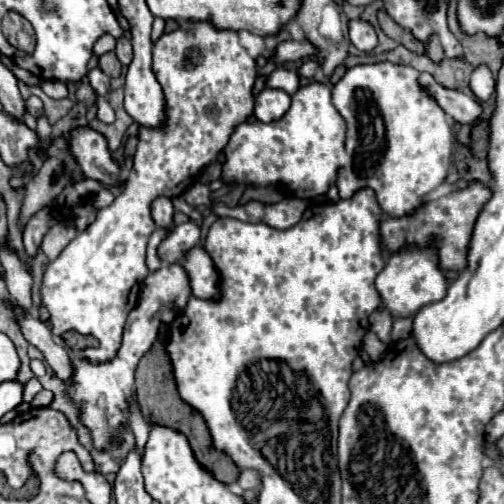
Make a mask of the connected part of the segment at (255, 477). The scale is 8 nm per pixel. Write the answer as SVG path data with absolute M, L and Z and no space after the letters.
M243 470L237 478L237 484L243 488L243 490L249 490L249 488L257 488L259 486L259 474L255 470Z

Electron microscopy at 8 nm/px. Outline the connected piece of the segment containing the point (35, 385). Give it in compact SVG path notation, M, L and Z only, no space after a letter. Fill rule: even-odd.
M32 378L24 388L23 402L31 403L35 395L43 389L37 378Z

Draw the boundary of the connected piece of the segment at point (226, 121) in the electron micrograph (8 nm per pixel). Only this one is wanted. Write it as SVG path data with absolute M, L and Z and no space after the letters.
M197 22L187 28L181 26L171 34L163 34L153 46L153 72L165 92L167 126L163 130L139 130L139 144L133 158L135 164L121 194L111 206L101 208L97 212L97 220L87 230L79 232L71 244L53 262L49 262L39 288L41 304L49 312L53 336L63 336L65 332L73 330L99 340L99 347L87 348L77 355L78 358L91 360L93 364L108 361L117 352L125 318L138 303L141 285L149 274L145 266L145 248L155 230L149 204L157 196L181 196L193 184L193 180L197 180L199 172L227 146L235 128L253 114L251 90L255 84L255 60L249 58L247 50L239 44L237 32L233 30L217 30L209 22Z

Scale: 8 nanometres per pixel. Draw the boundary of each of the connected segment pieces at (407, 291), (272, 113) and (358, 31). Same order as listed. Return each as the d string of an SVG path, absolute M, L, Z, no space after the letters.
M407 248L407 250L401 250L399 254L393 254L387 260L385 268L379 272L379 276L375 280L375 288L381 296L383 306L393 314L393 318L409 318L419 308L423 308L431 302L439 302L445 296L447 282L439 270L437 254L433 250Z
M265 88L257 98L255 98L255 116L261 122L275 122L283 118L283 114L291 106L291 96L283 90L273 90Z
M363 20L349 22L349 38L351 38L351 44L361 52L371 52L377 46L377 34L373 26Z

